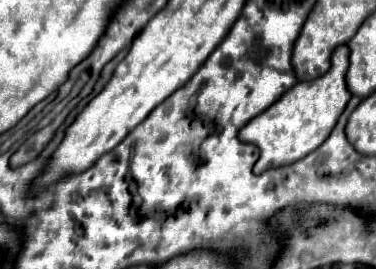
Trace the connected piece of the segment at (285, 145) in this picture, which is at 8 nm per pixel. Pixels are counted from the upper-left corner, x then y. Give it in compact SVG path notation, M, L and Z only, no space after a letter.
M337 46L331 56L331 68L325 76L311 82L297 82L275 104L271 104L265 112L255 116L245 128L239 130L241 142L255 144L261 150L261 156L253 168L255 174L297 162L325 142L325 136L329 136L351 98L349 90L345 88L345 72L349 68L347 50L347 46Z

